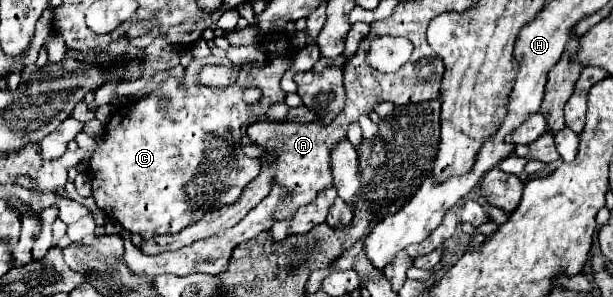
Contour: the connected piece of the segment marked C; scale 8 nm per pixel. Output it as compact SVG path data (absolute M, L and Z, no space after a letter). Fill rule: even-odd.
M283 50L279 54L267 52L265 64L255 62L247 66L247 80L239 78L237 82L223 88L201 88L201 86L177 88L177 84L173 84L173 78L169 78L161 88L163 94L171 96L171 104L167 108L159 108L157 92L151 92L139 102L119 106L107 124L105 144L89 160L87 174L91 178L93 198L97 206L113 222L119 222L125 230L141 234L145 240L151 240L163 234L177 234L183 228L199 222L205 214L219 210L227 204L233 204L241 196L247 182L257 176L261 166L259 158L245 156L241 146L241 128L249 116L251 118L261 116L267 112L269 104L285 100L279 80L283 72L289 68L289 64L291 64L289 50ZM245 88L259 88L263 92L261 102L247 104L243 100Z

